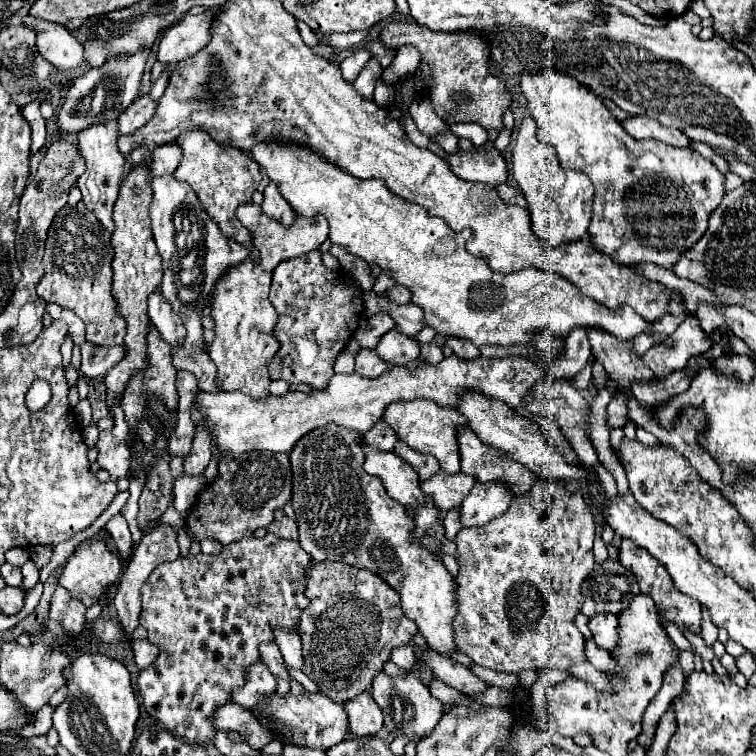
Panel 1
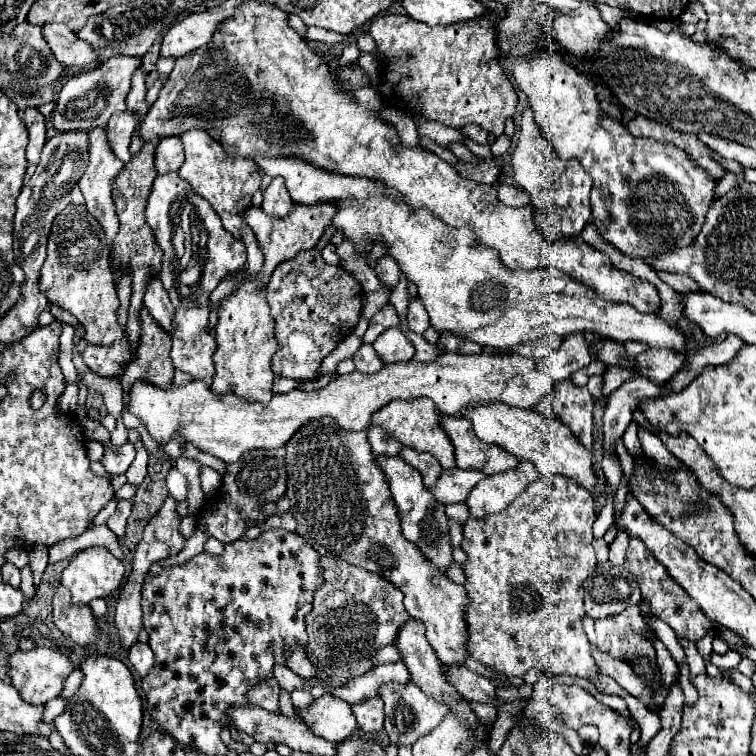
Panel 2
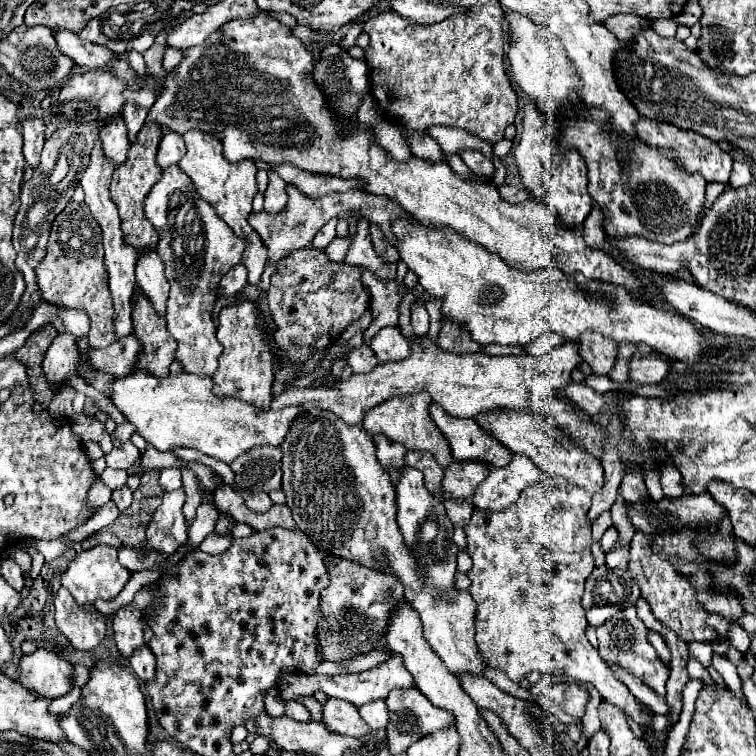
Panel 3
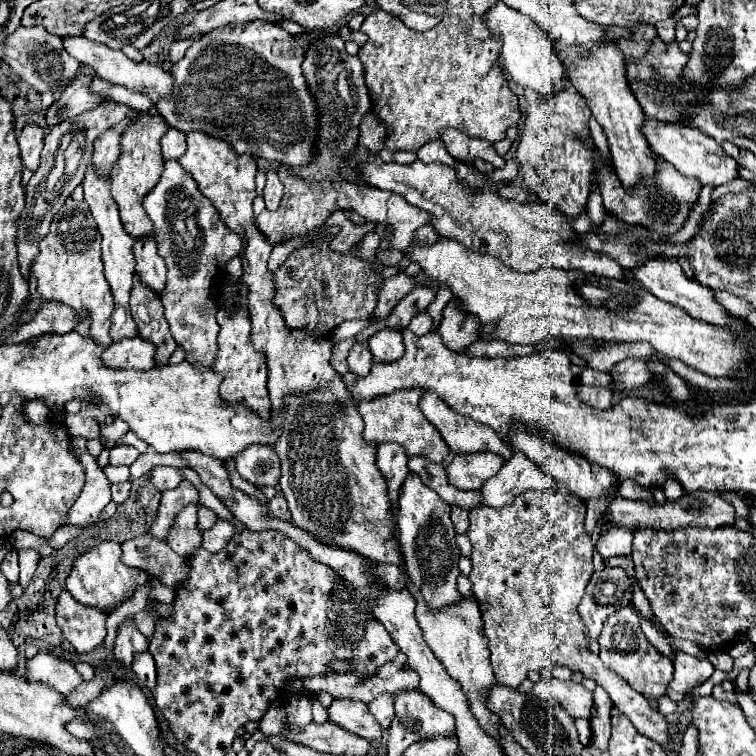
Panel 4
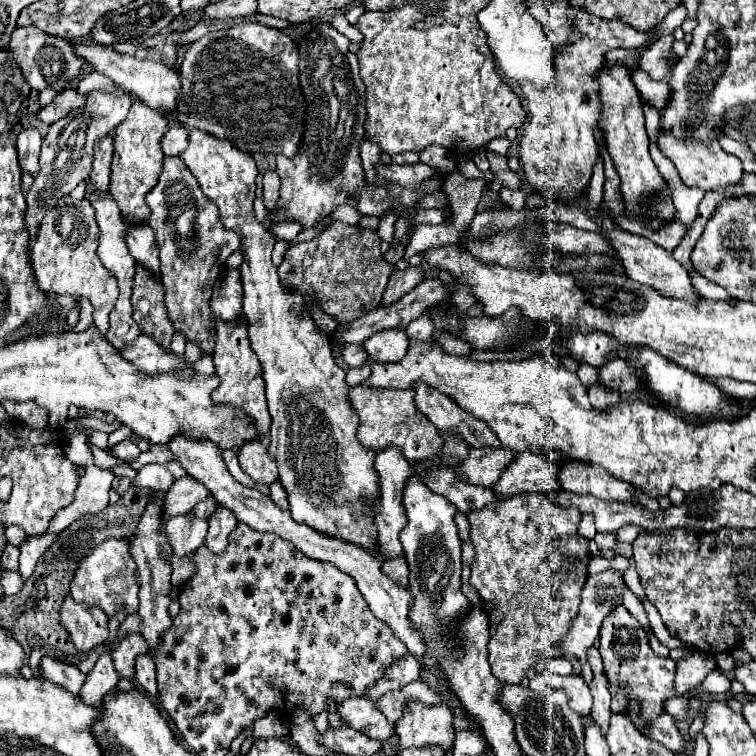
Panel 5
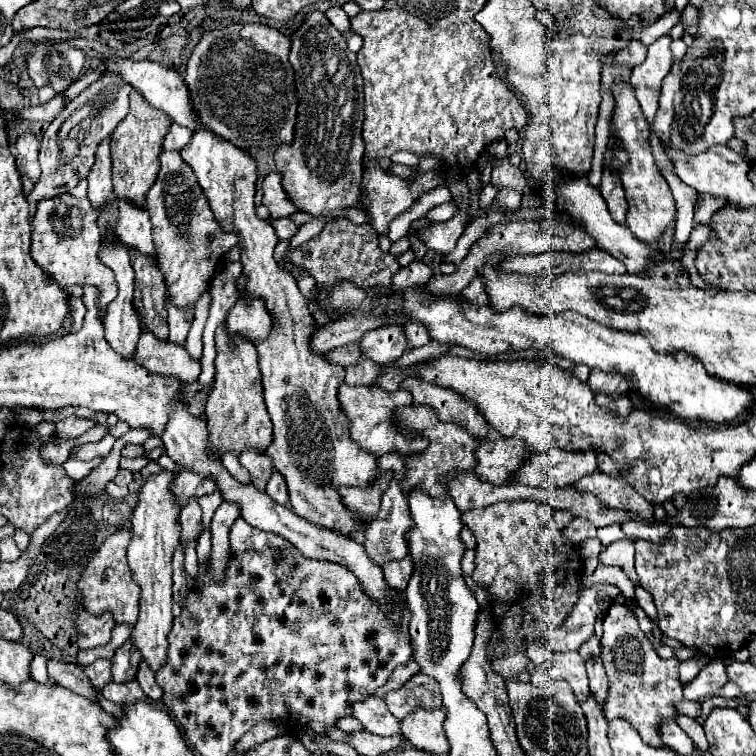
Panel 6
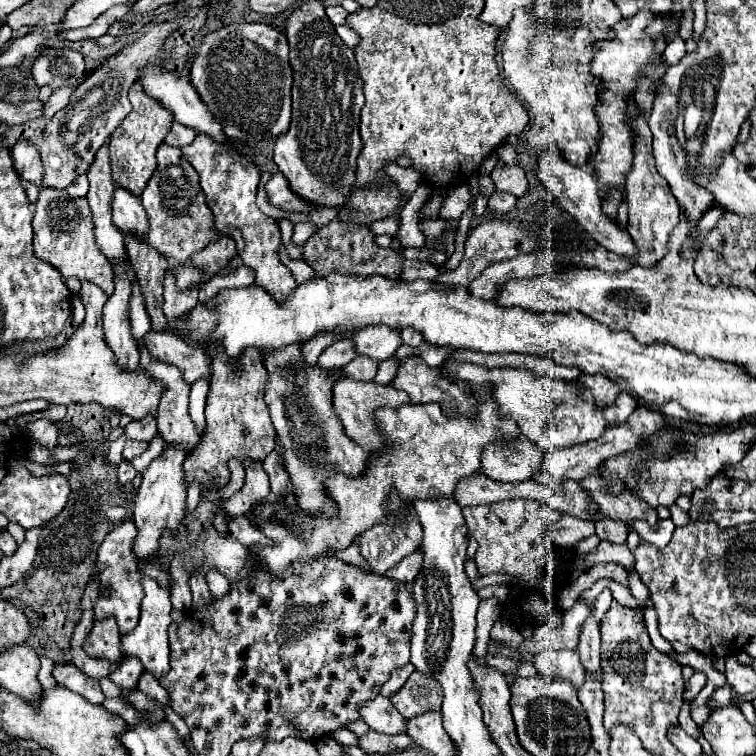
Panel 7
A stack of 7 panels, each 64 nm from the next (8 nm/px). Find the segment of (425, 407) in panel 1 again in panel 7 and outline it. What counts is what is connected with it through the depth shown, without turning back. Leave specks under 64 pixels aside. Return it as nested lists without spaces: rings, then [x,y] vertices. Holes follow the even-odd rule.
[[[342,378],[342,380],[334,382],[332,394],[334,394],[334,400],[332,400],[334,412],[340,418],[346,436],[350,436],[354,442],[358,442],[368,452],[382,450],[382,442],[384,442],[378,436],[376,424],[372,420],[374,410],[380,408],[380,406],[402,406],[402,404],[410,402],[410,398],[406,396],[406,392],[396,390],[392,384],[382,386],[382,384],[376,384],[376,382],[360,382],[360,380],[350,380],[350,378]]]

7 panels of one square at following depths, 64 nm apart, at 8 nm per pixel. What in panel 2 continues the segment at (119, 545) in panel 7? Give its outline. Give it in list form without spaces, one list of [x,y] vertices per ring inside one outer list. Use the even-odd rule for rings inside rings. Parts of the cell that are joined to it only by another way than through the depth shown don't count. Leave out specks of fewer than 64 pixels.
[[[92,546],[86,550],[80,550],[76,558],[66,566],[62,572],[62,584],[70,590],[74,604],[90,604],[94,598],[108,598],[116,594],[126,578],[126,568],[124,564],[112,556],[112,552],[104,546]]]

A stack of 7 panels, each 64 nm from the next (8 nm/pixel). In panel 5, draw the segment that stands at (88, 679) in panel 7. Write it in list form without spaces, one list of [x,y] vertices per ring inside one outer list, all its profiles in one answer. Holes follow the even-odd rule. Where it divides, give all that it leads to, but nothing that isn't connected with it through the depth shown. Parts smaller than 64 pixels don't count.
[[[50,656],[42,658],[40,670],[42,670],[46,680],[60,684],[60,686],[66,686],[66,690],[72,692],[72,694],[80,694],[84,680],[86,680],[86,674],[82,670],[78,670],[78,666],[60,662],[60,660],[50,658]]]

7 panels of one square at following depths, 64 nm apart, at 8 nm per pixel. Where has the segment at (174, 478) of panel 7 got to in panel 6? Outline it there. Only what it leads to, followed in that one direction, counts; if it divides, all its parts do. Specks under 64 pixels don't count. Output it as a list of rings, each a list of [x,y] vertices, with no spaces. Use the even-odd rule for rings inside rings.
[[[162,468],[150,474],[140,488],[138,504],[132,514],[132,542],[128,546],[128,564],[132,568],[134,582],[140,584],[140,616],[130,634],[132,646],[142,654],[152,672],[158,672],[166,664],[168,632],[172,628],[172,554],[180,542],[180,510],[172,482],[176,472]]]

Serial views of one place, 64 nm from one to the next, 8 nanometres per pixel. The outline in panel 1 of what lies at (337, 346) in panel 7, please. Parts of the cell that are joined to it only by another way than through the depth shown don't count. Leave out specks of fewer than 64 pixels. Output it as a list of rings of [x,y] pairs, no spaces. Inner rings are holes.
[[[362,348],[358,354],[356,354],[356,372],[362,374],[362,376],[368,376],[368,378],[376,378],[380,376],[382,372],[386,372],[388,366],[384,364],[382,358],[376,356],[374,350],[370,348]]]

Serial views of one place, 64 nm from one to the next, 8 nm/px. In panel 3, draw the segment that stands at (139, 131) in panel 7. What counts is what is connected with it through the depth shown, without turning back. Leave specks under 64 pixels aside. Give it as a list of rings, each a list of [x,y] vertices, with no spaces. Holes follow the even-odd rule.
[[[146,122],[142,126],[142,130],[136,136],[136,142],[130,142],[128,148],[128,156],[126,162],[120,164],[114,174],[112,174],[112,184],[110,184],[110,194],[114,204],[118,206],[120,212],[120,220],[122,220],[122,232],[128,244],[132,244],[138,250],[146,250],[146,248],[156,248],[158,242],[158,232],[156,228],[150,224],[150,220],[144,216],[144,198],[150,192],[150,188],[160,180],[162,168],[156,162],[156,152],[158,152],[158,144],[164,136],[164,128],[158,126],[156,122]]]

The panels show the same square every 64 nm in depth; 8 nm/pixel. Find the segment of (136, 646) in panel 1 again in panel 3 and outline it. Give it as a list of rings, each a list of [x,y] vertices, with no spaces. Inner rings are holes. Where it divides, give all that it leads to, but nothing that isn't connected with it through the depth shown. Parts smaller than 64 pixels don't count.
[[[142,646],[142,648],[134,650],[134,654],[132,654],[132,658],[130,658],[130,666],[132,666],[132,670],[138,674],[140,680],[144,680],[144,682],[154,680],[156,658],[154,658],[154,654],[150,652],[148,646]]]

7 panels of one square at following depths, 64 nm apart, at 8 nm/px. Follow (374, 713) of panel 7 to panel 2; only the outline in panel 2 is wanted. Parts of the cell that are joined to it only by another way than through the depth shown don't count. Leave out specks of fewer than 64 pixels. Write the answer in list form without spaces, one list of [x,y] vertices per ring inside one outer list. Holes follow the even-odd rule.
[[[330,694],[314,700],[308,710],[300,710],[300,720],[310,724],[314,734],[332,742],[342,742],[360,732],[350,704]]]

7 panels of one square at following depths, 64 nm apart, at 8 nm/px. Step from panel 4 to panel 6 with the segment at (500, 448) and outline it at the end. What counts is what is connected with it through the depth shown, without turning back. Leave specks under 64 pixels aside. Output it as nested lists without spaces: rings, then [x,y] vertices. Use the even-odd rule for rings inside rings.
[[[412,374],[406,380],[402,380],[400,388],[408,390],[414,396],[416,406],[428,404],[436,408],[438,418],[442,422],[462,424],[468,432],[472,432],[474,436],[480,436],[480,440],[488,438],[488,424],[484,416],[478,412],[478,408],[470,400],[464,400],[462,394],[432,382],[424,382],[422,376],[418,374]]]

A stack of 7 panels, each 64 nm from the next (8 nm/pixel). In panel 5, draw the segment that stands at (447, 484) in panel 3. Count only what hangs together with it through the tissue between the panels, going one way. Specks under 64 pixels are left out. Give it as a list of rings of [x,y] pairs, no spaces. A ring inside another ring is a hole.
[[[506,446],[498,448],[472,448],[470,456],[458,466],[458,472],[470,482],[478,486],[494,486],[500,474],[506,470],[510,460],[516,458],[516,452]]]

